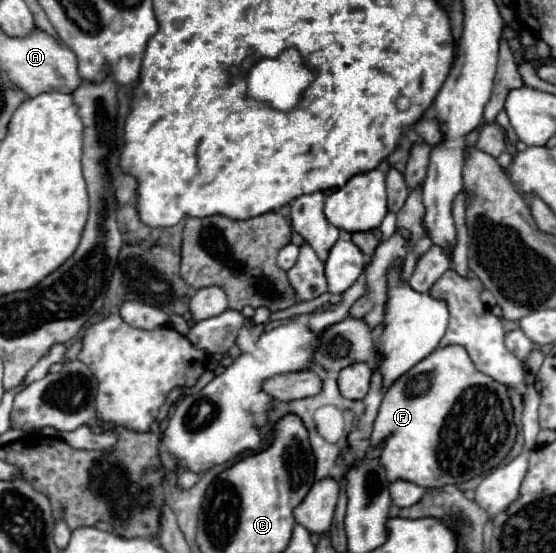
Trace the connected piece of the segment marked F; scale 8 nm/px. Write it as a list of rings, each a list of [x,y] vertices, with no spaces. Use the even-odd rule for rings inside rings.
[[[449,345],[435,349],[429,357],[403,373],[387,389],[373,425],[369,445],[371,449],[381,451],[379,461],[383,461],[383,469],[387,469],[387,479],[391,483],[401,479],[425,489],[433,489],[449,483],[457,485],[489,473],[505,459],[515,441],[515,435],[517,429],[513,425],[513,407],[507,395],[507,387],[477,371],[461,345]]]

